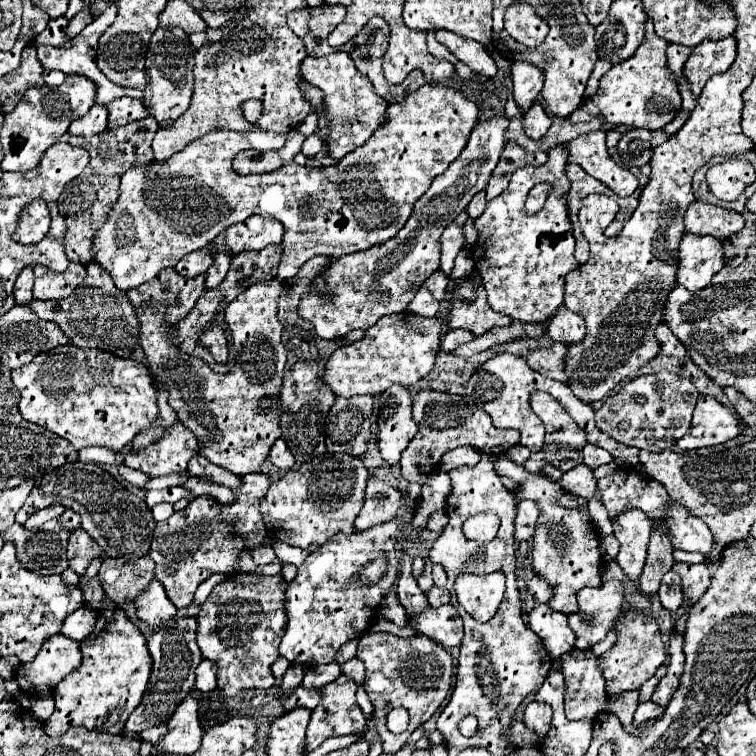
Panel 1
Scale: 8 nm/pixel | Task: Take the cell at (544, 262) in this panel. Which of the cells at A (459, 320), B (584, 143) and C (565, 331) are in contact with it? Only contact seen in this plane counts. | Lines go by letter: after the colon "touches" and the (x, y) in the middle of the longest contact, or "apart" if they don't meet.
A: touches (491, 307)
B: touches (566, 154)
C: touches (555, 312)

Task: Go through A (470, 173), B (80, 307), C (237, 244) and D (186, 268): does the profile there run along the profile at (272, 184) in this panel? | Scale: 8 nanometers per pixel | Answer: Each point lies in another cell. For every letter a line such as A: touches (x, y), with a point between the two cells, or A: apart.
A: touches (414, 203)
B: touches (110, 276)
C: touches (263, 216)
D: touches (188, 253)

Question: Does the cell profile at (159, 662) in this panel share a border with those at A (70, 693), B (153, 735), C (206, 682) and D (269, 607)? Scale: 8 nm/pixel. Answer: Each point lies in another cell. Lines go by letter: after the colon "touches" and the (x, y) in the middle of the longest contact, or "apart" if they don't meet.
A: touches (149, 674)
B: touches (152, 727)
C: touches (194, 672)
D: touches (195, 639)

